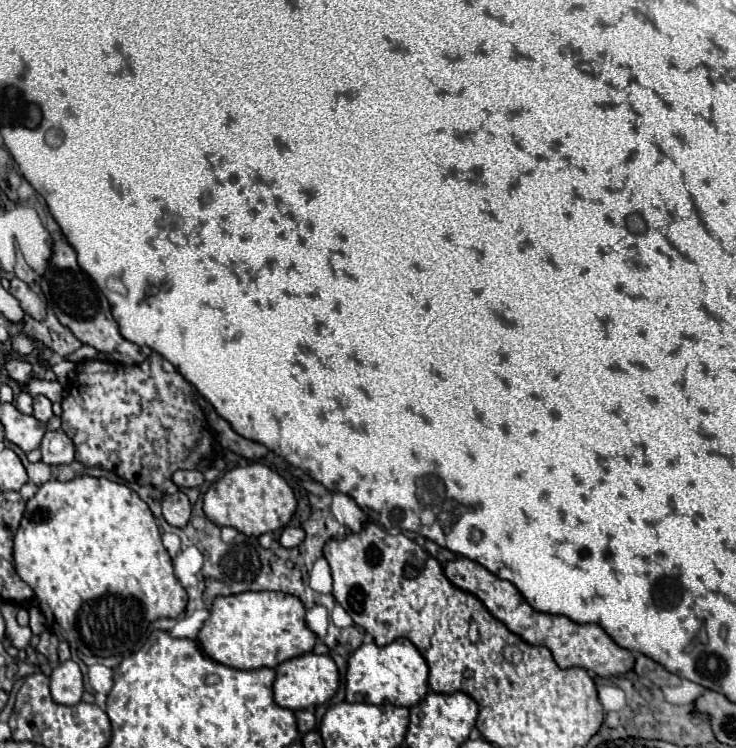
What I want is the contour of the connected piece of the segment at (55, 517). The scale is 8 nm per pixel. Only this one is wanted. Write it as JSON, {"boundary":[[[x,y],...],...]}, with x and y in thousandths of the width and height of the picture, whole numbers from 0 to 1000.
{"boundary":[[[115,635],[115,638],[102,638],[96,643],[58,646],[53,651],[53,656],[34,675],[34,686],[31,686],[26,710],[20,715],[18,750],[20,750],[23,769],[48,790],[50,806],[56,811],[56,820],[61,822],[61,830],[64,830],[64,841],[69,844],[72,838],[77,838],[77,844],[86,849],[86,854],[94,862],[105,865],[105,870],[113,873],[113,876],[132,876],[132,878],[154,878],[154,876],[170,878],[170,876],[178,876],[178,873],[192,868],[194,852],[197,852],[197,844],[200,844],[202,833],[208,833],[208,830],[213,830],[219,825],[240,828],[249,820],[251,809],[254,809],[254,793],[246,785],[246,779],[240,777],[240,771],[235,769],[235,753],[232,753],[232,745],[230,745],[230,739],[224,737],[224,731],[219,726],[219,713],[216,713],[216,707],[211,702],[205,680],[200,678],[197,670],[192,670],[192,664],[183,656],[178,656],[175,651],[170,651],[164,646],[154,646],[154,643],[143,640],[143,638],[121,638],[121,635]]]}

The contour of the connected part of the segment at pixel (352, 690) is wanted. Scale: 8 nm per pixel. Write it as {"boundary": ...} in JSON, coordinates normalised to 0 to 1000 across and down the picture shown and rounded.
{"boundary":[[[539,854],[523,865],[510,860],[490,862],[471,884],[469,902],[469,937],[471,940],[504,940],[504,943],[537,943],[537,945],[561,945],[583,924],[580,916],[583,892],[575,876],[556,860],[556,854]]]}

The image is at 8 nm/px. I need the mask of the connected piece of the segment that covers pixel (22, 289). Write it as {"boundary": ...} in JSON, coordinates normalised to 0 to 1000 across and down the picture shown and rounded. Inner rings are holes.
{"boundary":[[[18,370],[18,373],[15,373],[12,392],[29,405],[29,410],[31,410],[31,416],[34,416],[37,421],[42,421],[42,424],[50,426],[50,429],[58,429],[58,426],[61,426],[61,421],[64,421],[61,405],[56,402],[56,397],[53,397],[34,376]]]}

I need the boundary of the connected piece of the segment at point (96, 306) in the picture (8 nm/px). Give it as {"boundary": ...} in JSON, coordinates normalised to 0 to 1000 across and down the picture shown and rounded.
{"boundary":[[[83,309],[72,311],[72,341],[67,346],[67,354],[61,365],[56,368],[56,389],[64,400],[64,408],[72,413],[75,424],[99,443],[99,448],[124,464],[129,464],[137,472],[148,472],[156,483],[167,488],[183,488],[197,483],[205,475],[202,464],[183,461],[164,451],[162,434],[151,421],[148,402],[135,389],[129,376],[105,354],[102,333],[86,320]]]}

